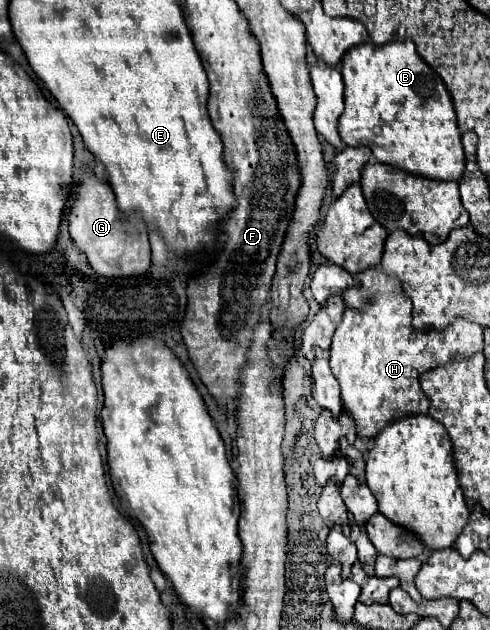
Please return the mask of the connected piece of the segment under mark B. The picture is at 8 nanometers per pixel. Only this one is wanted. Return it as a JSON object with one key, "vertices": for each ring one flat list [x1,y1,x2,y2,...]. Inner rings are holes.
{"vertices":[[411,40,389,42,385,46,359,44,345,54,339,70,345,82,345,112,339,118,339,134,347,146,369,146,379,162,427,178,459,180,463,176,465,154,453,100,443,80,423,62]]}

